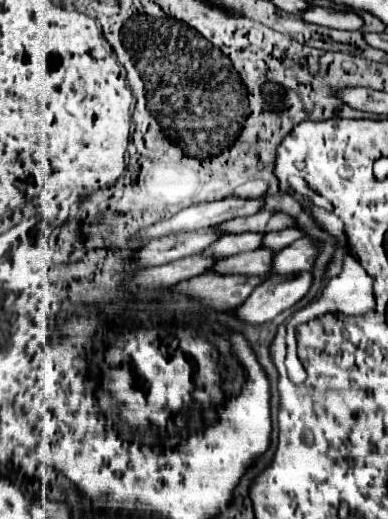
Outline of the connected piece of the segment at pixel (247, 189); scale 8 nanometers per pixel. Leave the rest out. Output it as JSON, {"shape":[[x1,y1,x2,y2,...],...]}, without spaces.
{"shape":[[259,179,259,181,249,181,249,183,241,185,241,187,237,187,235,193,241,195,241,197,261,197,261,195,267,193,267,189,269,189,269,185]]}

